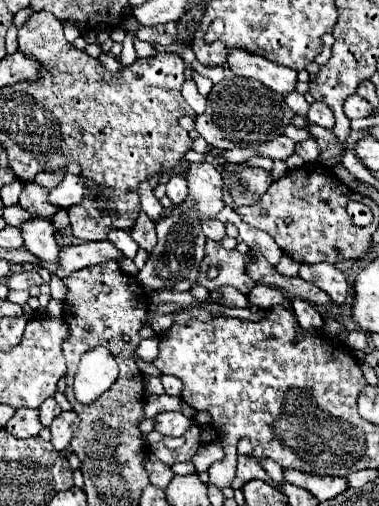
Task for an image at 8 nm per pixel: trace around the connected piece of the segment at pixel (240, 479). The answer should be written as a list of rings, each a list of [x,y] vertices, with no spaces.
[[[239,454],[237,456],[237,472],[235,472],[235,478],[231,482],[231,488],[237,490],[237,488],[243,488],[245,482],[253,480],[253,478],[261,478],[265,482],[271,482],[271,486],[277,486],[271,476],[259,466],[259,462],[255,460],[255,456],[243,456]]]

